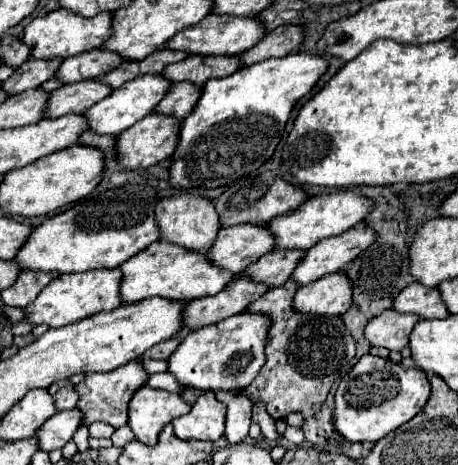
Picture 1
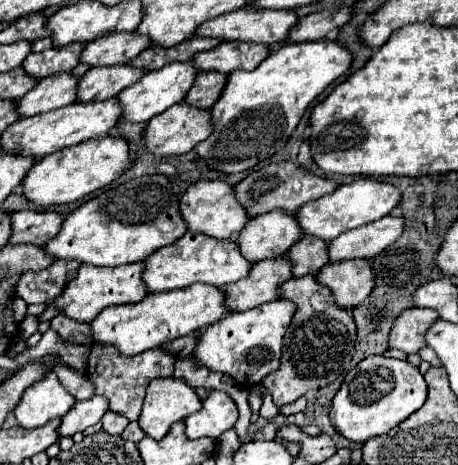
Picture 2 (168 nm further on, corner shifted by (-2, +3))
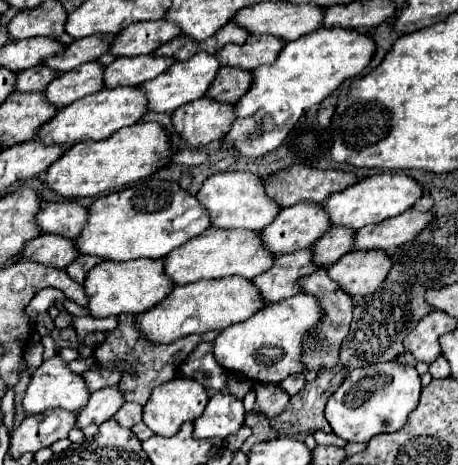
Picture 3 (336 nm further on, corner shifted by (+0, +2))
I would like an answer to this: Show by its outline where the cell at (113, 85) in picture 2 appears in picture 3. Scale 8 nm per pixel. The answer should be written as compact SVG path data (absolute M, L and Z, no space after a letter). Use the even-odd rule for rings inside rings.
M132 56L132 58L118 58L110 66L106 66L104 82L106 88L118 88L118 86L138 86L142 82L148 82L162 74L166 68L170 68L176 60L168 60L168 56Z

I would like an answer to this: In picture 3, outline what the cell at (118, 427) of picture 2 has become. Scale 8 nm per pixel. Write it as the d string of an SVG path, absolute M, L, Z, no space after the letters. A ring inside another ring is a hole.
M126 402L114 416L114 420L124 426L124 428L132 428L134 424L138 424L142 420L142 406L136 402Z

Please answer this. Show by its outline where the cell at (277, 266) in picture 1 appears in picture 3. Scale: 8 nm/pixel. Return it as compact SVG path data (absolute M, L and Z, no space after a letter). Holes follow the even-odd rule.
M330 228L314 244L314 264L318 264L320 268L328 268L344 254L354 250L354 234L354 228Z

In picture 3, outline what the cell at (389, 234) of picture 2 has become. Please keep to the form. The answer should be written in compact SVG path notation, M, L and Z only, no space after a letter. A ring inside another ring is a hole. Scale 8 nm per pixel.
M408 210L396 218L388 218L380 224L368 224L356 232L354 248L360 250L392 250L420 234L434 222L434 212Z

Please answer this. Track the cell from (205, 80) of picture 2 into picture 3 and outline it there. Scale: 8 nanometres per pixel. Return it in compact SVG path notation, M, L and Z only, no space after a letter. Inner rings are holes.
M222 66L214 84L208 90L208 96L220 102L236 104L252 86L252 72L232 66Z

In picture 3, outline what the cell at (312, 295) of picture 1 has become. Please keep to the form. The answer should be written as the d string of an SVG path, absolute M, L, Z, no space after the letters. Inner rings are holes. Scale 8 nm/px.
M354 250L328 268L328 276L350 296L372 294L392 268L392 258L384 250Z

